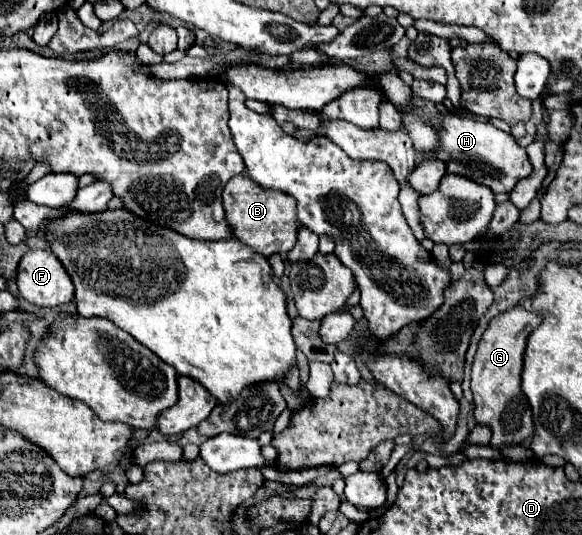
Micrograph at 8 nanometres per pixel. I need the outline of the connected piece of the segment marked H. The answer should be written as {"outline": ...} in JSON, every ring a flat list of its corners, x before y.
{"outline":[[441,114,439,124,439,150,431,158,445,162,449,174,461,174,473,178,479,184,489,186,495,194,511,192,515,184,531,174,531,162,511,134,501,132,489,122,461,118,457,114]]}

